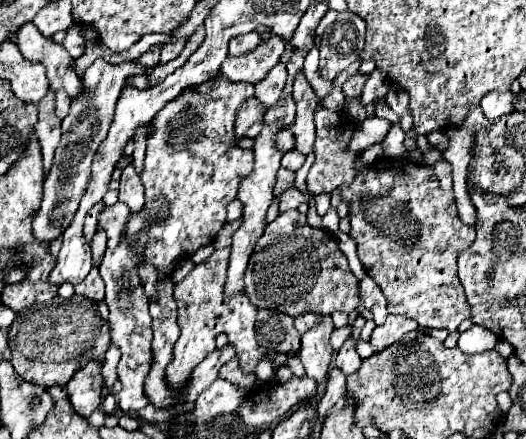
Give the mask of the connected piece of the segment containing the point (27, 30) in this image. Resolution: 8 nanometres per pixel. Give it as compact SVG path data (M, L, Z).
M27 22L17 30L17 44L21 54L31 62L41 62L47 68L47 78L51 80L51 88L65 88L71 98L81 94L81 78L73 74L73 60L61 44L55 44L51 38L39 34L39 30Z

